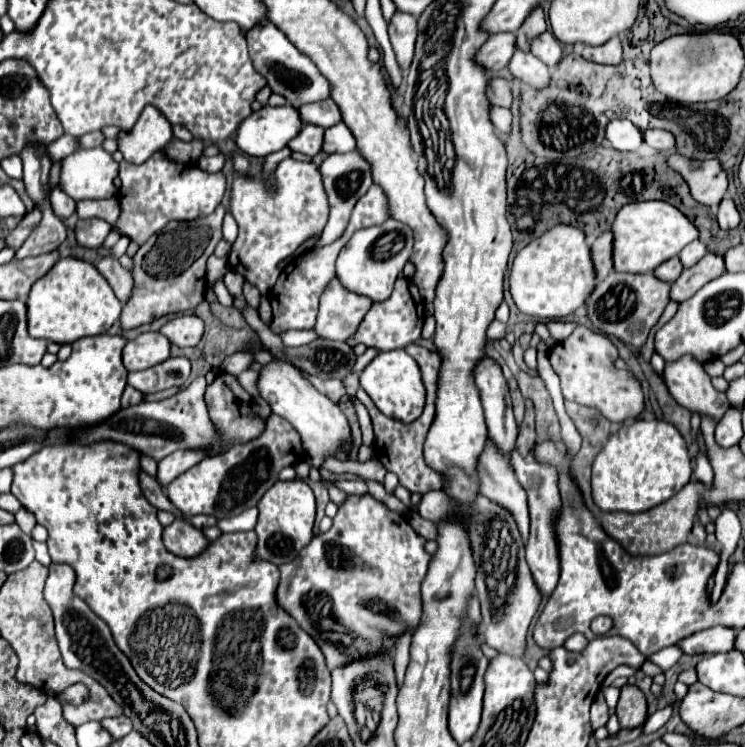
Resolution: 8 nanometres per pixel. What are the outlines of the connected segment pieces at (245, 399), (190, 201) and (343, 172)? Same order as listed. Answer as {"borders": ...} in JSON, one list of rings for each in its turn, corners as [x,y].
{"borders":[[[[221,372],[205,392],[209,416],[217,430],[231,442],[249,442],[263,432],[263,422],[253,416],[249,396],[237,378]]],[[[155,152],[147,162],[135,166],[131,162],[119,164],[119,202],[121,216],[117,220],[117,228],[131,240],[143,244],[151,234],[159,232],[171,220],[195,220],[197,216],[209,216],[221,202],[225,194],[225,178],[221,172],[209,174],[201,168],[183,166],[163,156],[163,152]]],[[[347,152],[347,154],[329,154],[325,158],[325,162],[319,166],[321,168],[321,174],[323,174],[323,184],[325,184],[325,192],[327,192],[327,198],[329,198],[329,222],[319,238],[319,242],[315,246],[321,246],[321,244],[329,244],[333,240],[337,240],[347,222],[349,222],[349,216],[351,216],[351,210],[355,206],[355,202],[367,192],[367,188],[371,186],[371,166],[369,162],[357,152]]]]}

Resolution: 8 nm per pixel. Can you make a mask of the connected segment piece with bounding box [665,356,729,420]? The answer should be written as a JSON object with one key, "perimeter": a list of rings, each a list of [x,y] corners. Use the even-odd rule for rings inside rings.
{"perimeter":[[[691,356],[665,364],[665,384],[673,398],[691,412],[709,414],[715,420],[721,420],[729,408],[727,396],[711,386],[711,378],[703,364],[695,362]]]}

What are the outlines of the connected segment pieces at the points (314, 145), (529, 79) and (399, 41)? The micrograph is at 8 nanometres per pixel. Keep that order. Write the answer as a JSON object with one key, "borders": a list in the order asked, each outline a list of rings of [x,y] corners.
{"borders":[[[[305,124],[305,126],[301,128],[301,132],[289,142],[289,148],[291,148],[293,152],[303,152],[303,154],[307,154],[307,156],[313,158],[313,156],[319,154],[321,148],[323,148],[323,134],[325,134],[323,128]]],[[[515,50],[509,62],[509,70],[515,78],[533,86],[535,90],[547,88],[551,84],[551,70],[543,62],[539,62],[539,58],[535,58],[531,52]]],[[[395,12],[389,24],[389,38],[401,70],[407,70],[413,58],[413,44],[417,38],[417,18],[411,14]]]]}

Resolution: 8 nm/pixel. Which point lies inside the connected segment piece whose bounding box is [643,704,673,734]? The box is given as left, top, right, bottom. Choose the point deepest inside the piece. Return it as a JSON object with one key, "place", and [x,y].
{"place":[657,719]}

